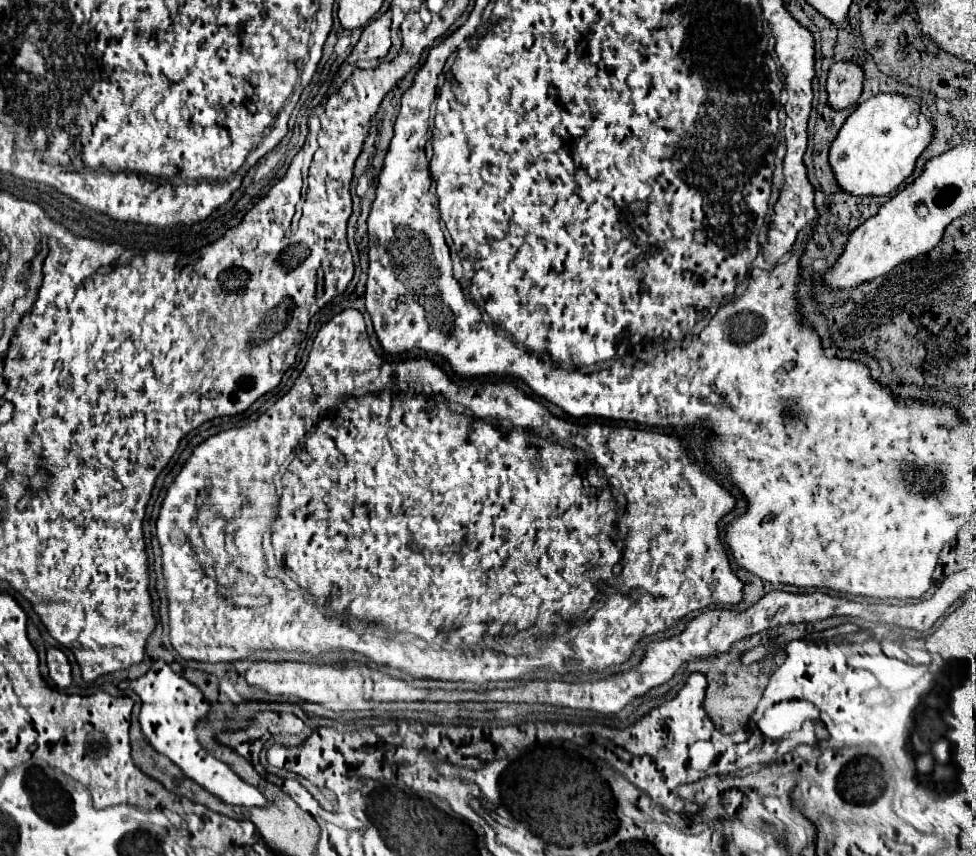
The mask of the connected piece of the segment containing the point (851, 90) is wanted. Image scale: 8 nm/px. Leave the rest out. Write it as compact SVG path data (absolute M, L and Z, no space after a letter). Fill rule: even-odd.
M835 62L827 76L827 104L833 110L849 108L863 90L863 70L855 62Z

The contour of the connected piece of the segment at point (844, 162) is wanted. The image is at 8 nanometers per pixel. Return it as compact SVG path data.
M877 94L845 120L839 134L829 148L829 166L837 178L837 184L845 194L853 196L887 196L899 188L899 184L915 170L915 160L933 140L931 120L921 112L921 102L899 94Z

